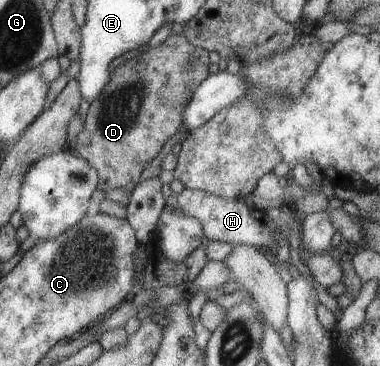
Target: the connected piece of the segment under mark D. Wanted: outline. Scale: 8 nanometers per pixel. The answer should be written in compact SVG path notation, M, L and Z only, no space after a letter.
M169 34L156 47L149 47L147 51L127 59L124 65L116 67L110 73L110 81L104 85L98 97L89 103L82 131L78 132L70 145L74 153L84 158L97 171L98 189L102 192L111 189L131 191L141 180L140 173L146 164L156 157L164 141L180 130L182 111L197 85L209 76L209 63L205 49L193 46L182 34Z

